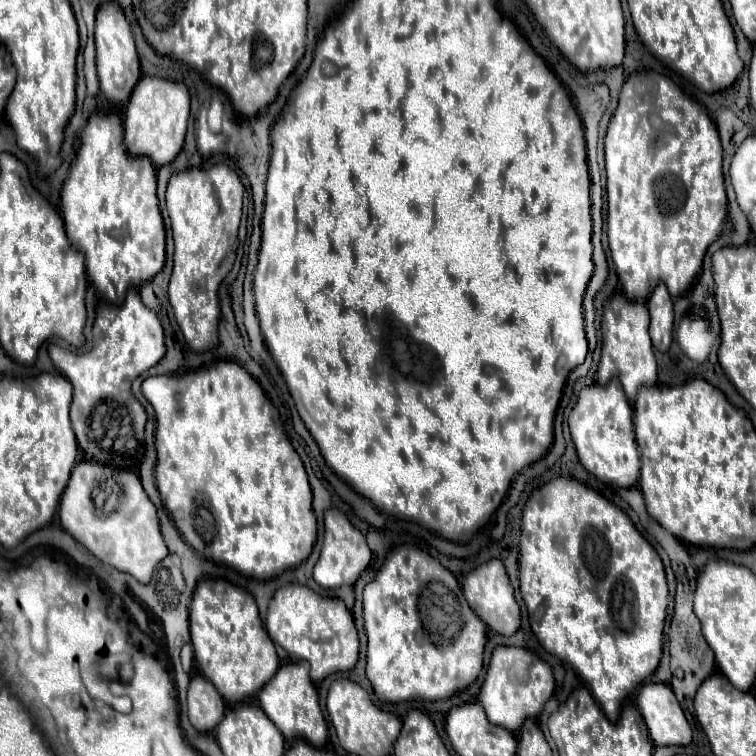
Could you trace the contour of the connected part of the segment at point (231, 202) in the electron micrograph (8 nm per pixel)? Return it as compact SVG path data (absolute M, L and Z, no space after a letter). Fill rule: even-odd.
M213 166L207 170L201 168L187 168L171 176L167 184L167 212L173 226L173 240L175 240L175 264L173 274L169 280L169 302L173 306L175 318L185 334L193 352L209 350L219 342L217 336L217 322L219 322L219 302L217 302L217 288L225 278L233 256L229 258L229 250L237 250L237 230L241 222L241 208L243 208L243 184L239 176L229 170L227 166Z

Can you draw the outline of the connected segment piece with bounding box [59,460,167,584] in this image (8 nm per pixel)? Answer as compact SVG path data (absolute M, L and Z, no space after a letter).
M83 460L73 468L59 506L61 526L69 534L73 534L73 538L81 542L91 554L95 554L101 562L135 576L141 584L149 584L155 566L167 556L167 548L161 536L161 522L157 518L157 508L145 494L139 476L127 470L127 494L121 502L121 522L115 522L113 516L109 516L107 520L99 518L95 514L91 492L95 480L103 480L103 474L103 464L97 464L95 460Z

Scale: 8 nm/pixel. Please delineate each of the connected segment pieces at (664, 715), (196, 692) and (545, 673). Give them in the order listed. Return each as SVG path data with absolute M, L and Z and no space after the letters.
M645 684L637 696L637 706L647 724L649 736L657 746L687 746L693 730L667 684Z
M195 674L191 678L187 704L189 720L199 732L213 732L221 716L225 714L225 700L217 692L217 688L201 674Z
M495 646L485 682L479 692L479 702L485 708L489 722L507 730L517 730L521 728L527 716L539 716L545 702L551 698L553 690L553 668L535 652L517 646Z

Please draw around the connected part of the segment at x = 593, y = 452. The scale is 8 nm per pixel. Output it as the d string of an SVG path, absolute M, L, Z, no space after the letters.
M617 378L607 386L581 388L579 400L569 414L569 430L583 468L605 484L629 488L639 480L639 450L633 436L633 412Z

